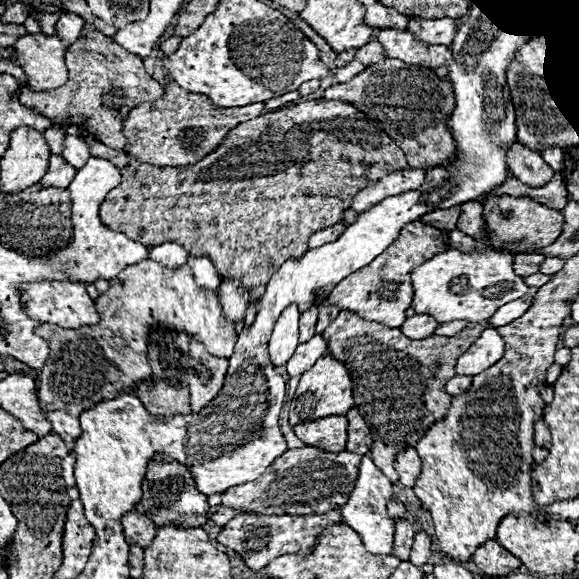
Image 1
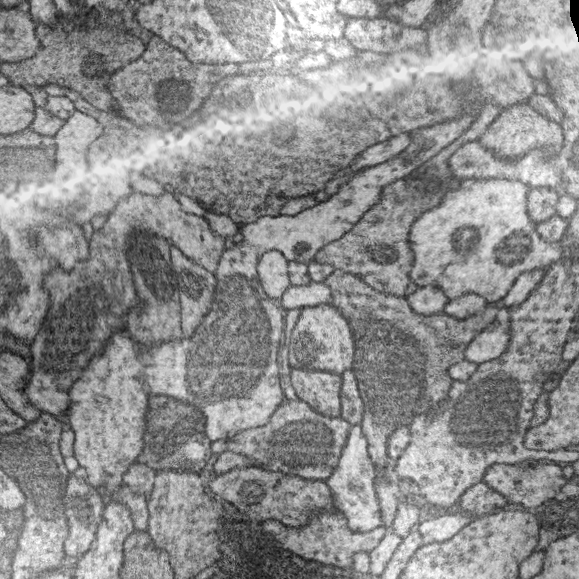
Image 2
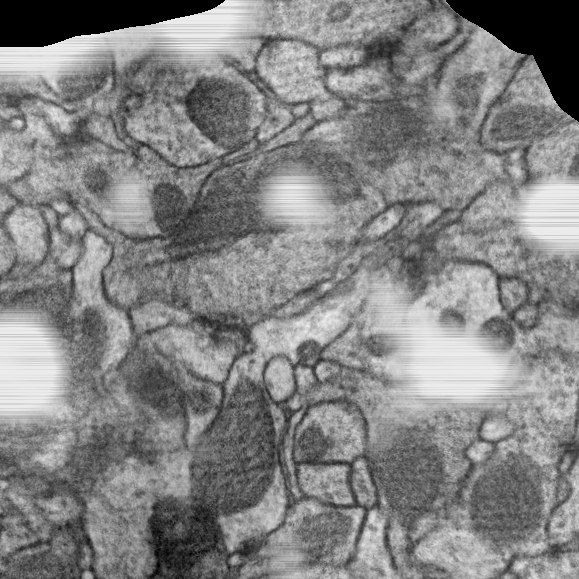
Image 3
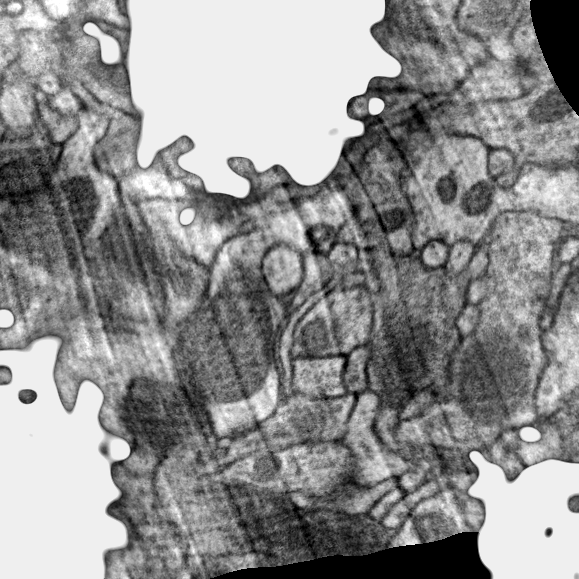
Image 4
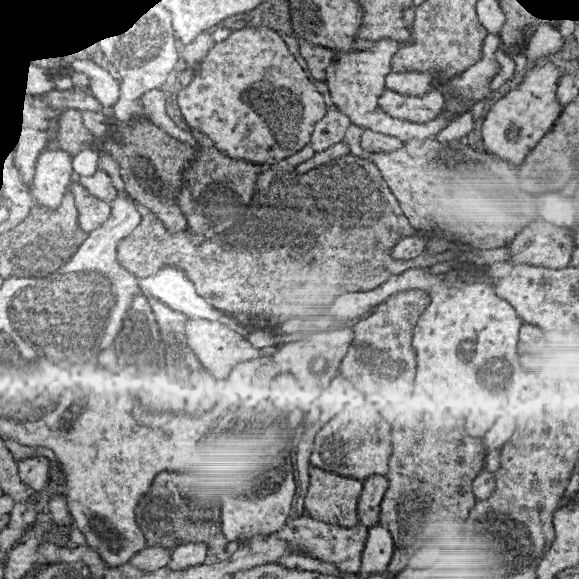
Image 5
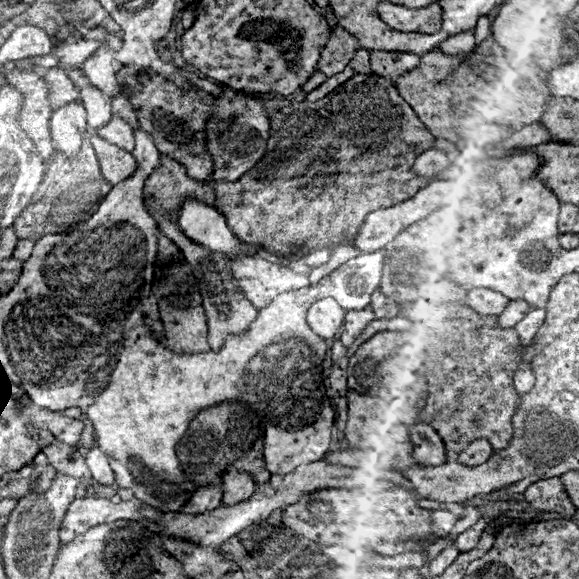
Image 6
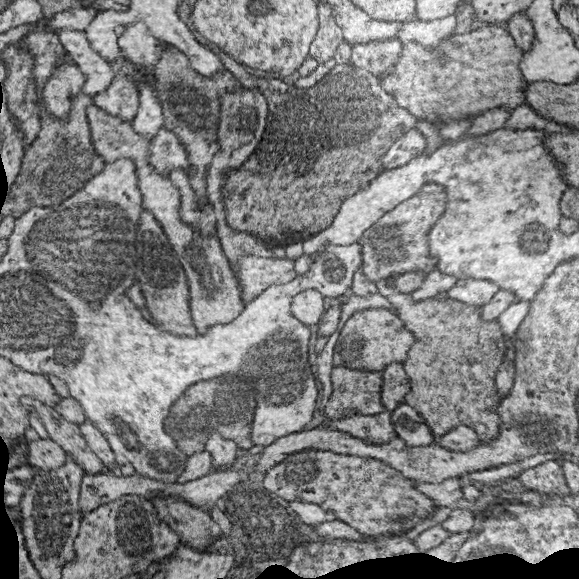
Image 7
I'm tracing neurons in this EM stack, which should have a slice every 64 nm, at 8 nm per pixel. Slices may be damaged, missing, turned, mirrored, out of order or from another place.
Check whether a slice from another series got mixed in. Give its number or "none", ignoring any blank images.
none

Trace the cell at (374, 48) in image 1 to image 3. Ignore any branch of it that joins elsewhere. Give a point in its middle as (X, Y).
(321, 111)

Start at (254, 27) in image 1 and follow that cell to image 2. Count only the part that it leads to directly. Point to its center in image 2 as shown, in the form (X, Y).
(219, 8)

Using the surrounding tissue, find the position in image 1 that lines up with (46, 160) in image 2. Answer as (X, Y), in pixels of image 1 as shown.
(61, 215)

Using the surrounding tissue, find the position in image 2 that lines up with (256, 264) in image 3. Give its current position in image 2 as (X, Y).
(263, 166)

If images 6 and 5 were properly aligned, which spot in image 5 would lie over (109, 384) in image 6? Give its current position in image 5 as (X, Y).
(77, 427)

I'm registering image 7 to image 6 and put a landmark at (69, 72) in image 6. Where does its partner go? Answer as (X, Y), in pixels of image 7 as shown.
(66, 40)

